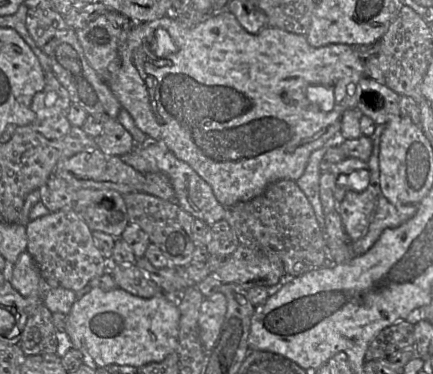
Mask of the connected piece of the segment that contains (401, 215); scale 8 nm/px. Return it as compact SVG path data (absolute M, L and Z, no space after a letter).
M377 126L375 133L369 138L372 141L372 154L367 162L369 170L370 183L362 192L356 192L351 188L346 188L345 196L336 206L336 212L340 215L344 229L350 239L359 239L359 242L353 244L353 250L357 255L367 252L379 239L385 229L395 228L412 218L416 211L416 204L392 204L382 193L380 188L380 172L378 165L379 138L381 128Z

